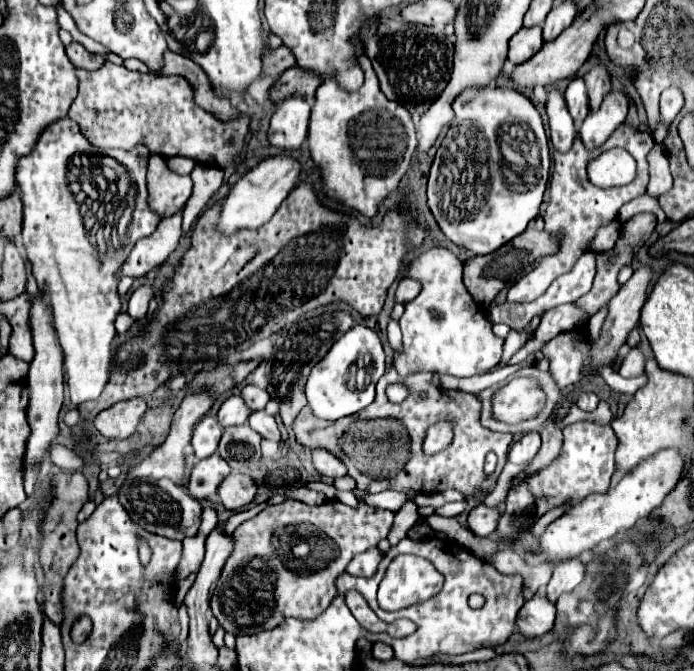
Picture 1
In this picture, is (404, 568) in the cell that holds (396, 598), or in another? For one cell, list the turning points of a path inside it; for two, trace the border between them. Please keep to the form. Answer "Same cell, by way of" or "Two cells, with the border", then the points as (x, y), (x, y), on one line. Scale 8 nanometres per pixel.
Same cell, by way of (410, 583)

